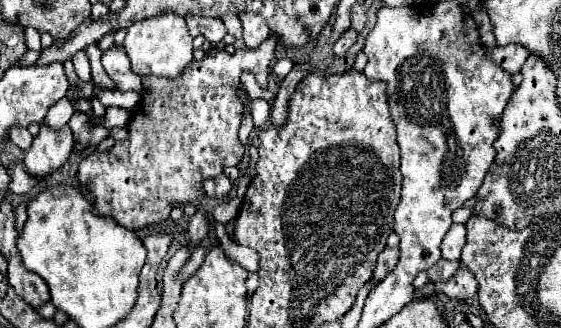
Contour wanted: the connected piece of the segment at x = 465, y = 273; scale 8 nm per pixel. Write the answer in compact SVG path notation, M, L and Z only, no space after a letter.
M461 262L459 270L445 282L427 282L423 288L413 292L413 300L425 300L437 294L445 294L457 300L469 300L477 294L477 282L471 270Z

